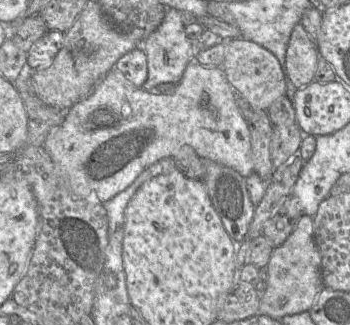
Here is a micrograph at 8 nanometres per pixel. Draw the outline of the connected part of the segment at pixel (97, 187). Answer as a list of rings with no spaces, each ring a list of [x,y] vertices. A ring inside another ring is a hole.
[[[195,60],[190,62],[186,67],[180,82],[177,84],[175,91],[172,94],[155,95],[149,91],[137,88],[132,85],[124,75],[112,68],[95,86],[95,88],[86,97],[73,105],[67,112],[67,115],[61,125],[54,128],[47,136],[44,147],[51,156],[53,162],[62,171],[64,178],[68,182],[69,188],[73,195],[85,199],[95,199],[100,203],[105,203],[112,197],[128,188],[134,180],[150,165],[162,158],[174,157],[177,151],[183,146],[189,146],[200,157],[219,163],[236,170],[244,178],[254,172],[254,165],[251,154],[251,140],[248,123],[242,116],[236,102],[236,92],[229,84],[226,75],[221,67],[205,67],[197,63]],[[206,100],[207,104],[202,105],[202,101]],[[101,111],[104,114],[98,114],[94,120],[104,121],[108,118],[100,116],[108,116],[113,120],[111,125],[96,125],[92,120],[94,113]]]

